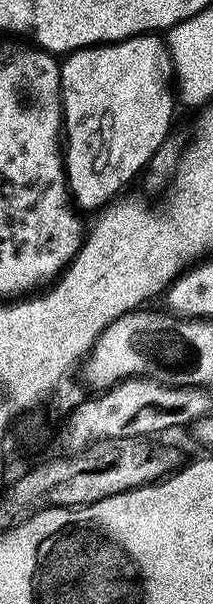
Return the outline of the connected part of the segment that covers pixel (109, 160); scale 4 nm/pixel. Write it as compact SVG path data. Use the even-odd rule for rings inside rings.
M160 33L137 34L122 42L86 46L60 63L61 113L63 115L63 157L69 193L82 211L112 203L117 194L166 145L173 126L175 75L169 43Z

